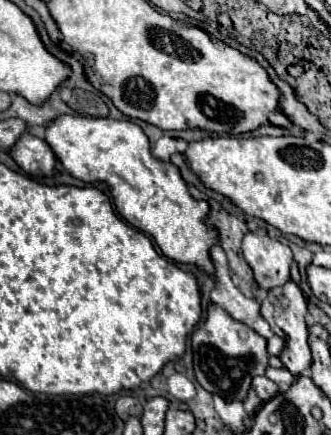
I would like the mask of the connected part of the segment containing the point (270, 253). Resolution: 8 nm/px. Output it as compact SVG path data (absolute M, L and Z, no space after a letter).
M247 233L243 239L243 255L253 271L253 279L261 289L281 287L291 279L291 249L267 235Z

